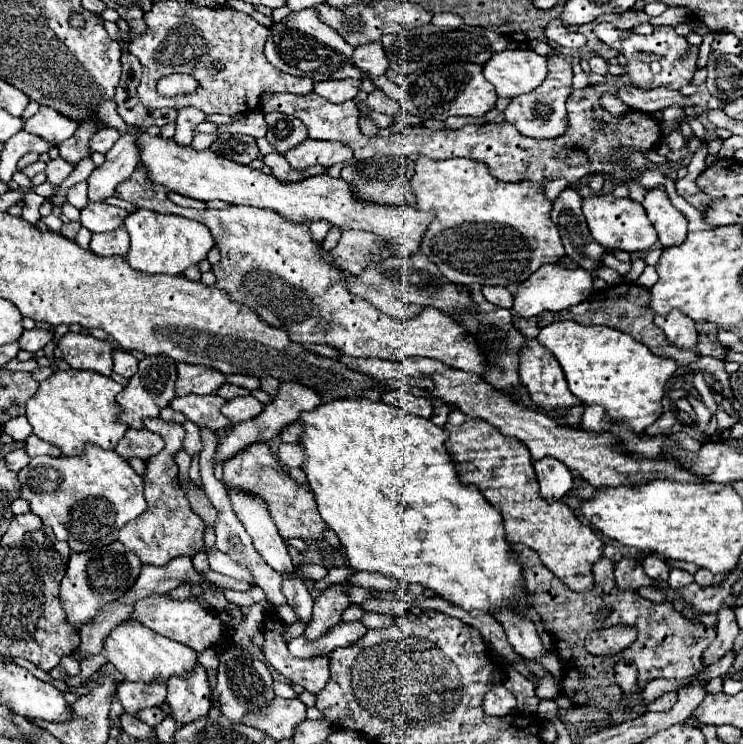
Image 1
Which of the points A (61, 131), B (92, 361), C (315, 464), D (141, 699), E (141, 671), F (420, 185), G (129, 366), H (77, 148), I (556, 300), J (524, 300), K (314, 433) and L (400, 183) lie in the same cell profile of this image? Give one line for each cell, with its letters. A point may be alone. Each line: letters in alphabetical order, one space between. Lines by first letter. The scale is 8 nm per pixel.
A
B
C K
D
E
F
G
H
I J
L

